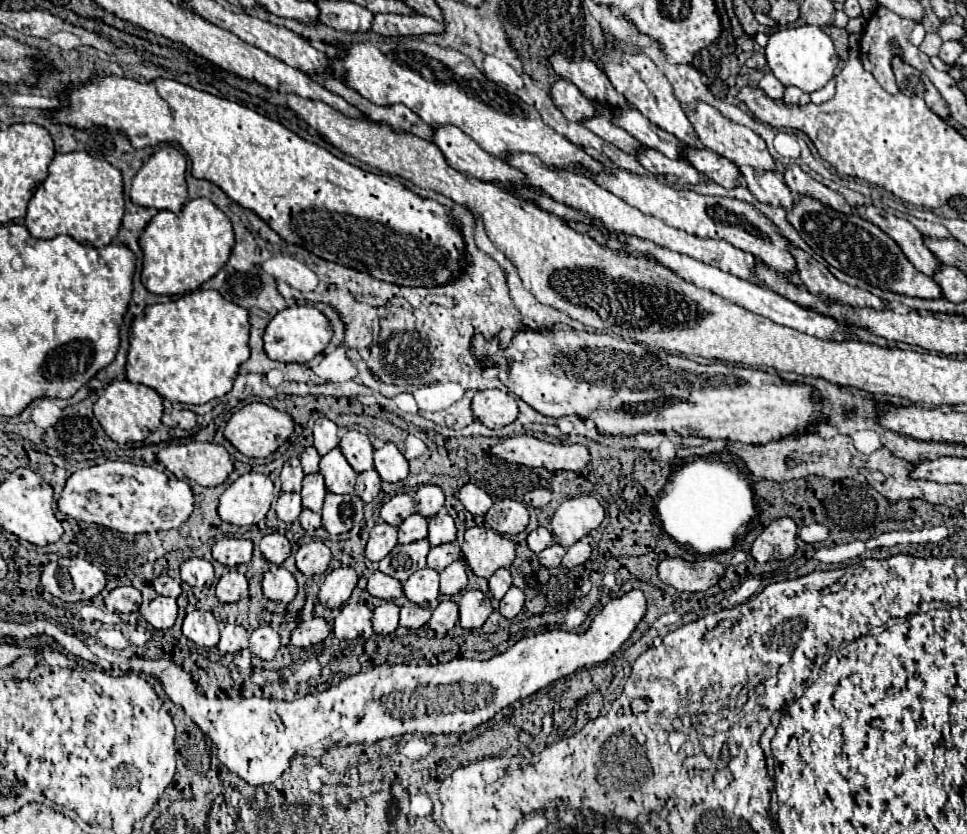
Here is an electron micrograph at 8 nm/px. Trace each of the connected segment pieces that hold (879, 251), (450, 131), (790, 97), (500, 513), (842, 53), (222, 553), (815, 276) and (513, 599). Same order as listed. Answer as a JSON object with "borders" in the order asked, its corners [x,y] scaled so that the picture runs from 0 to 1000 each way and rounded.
{"borders":[[[[828,233],[814,254],[814,266],[841,297],[841,302],[845,302],[847,307],[853,309],[853,314],[857,314],[866,324],[872,324],[878,331],[890,333],[901,343],[936,355],[948,355],[948,357],[973,355],[973,345],[965,338],[965,333],[946,324],[946,319],[936,309],[932,297],[915,278],[911,278],[905,269],[884,257],[870,257],[849,245],[847,240]]],[[[460,149],[460,151],[450,151],[446,156],[448,156],[446,170],[458,182],[466,201],[483,209],[485,213],[493,213],[499,218],[543,221],[543,213],[541,209],[537,209],[537,204],[524,199],[518,189],[504,185],[475,153]]],[[[816,103],[816,106],[812,108],[810,120],[812,120],[814,125],[837,125],[837,113],[830,110],[830,108],[826,108],[826,106],[822,106],[822,103]]],[[[520,597],[512,602],[502,616],[506,631],[516,640],[537,640],[547,628],[545,609],[528,597]]],[[[855,31],[855,34],[851,34],[857,43],[859,43],[859,48],[861,48],[861,53],[863,53],[863,60],[866,60],[866,65],[868,65],[868,70],[870,72],[876,72],[876,36],[872,36],[872,34],[866,34],[866,31]]],[[[229,645],[220,655],[220,669],[233,679],[255,676],[262,664],[262,650],[253,645]]],[[[816,293],[814,300],[822,309],[824,329],[828,333],[828,338],[841,353],[849,353],[851,357],[874,362],[878,367],[899,367],[899,369],[905,369],[905,372],[913,372],[915,369],[913,362],[907,355],[903,355],[901,350],[884,345],[884,343],[878,343],[878,341],[866,336],[849,314],[845,314],[841,307],[830,302],[828,297]]],[[[528,703],[528,707],[520,715],[518,724],[516,724],[516,734],[522,739],[522,741],[533,741],[539,729],[543,724],[543,712],[541,707],[537,707],[535,703]]]]}

